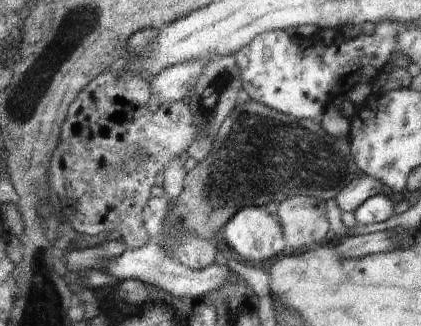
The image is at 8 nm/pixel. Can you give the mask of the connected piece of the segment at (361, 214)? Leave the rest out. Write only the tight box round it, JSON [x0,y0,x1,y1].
[354,192,404,224]

